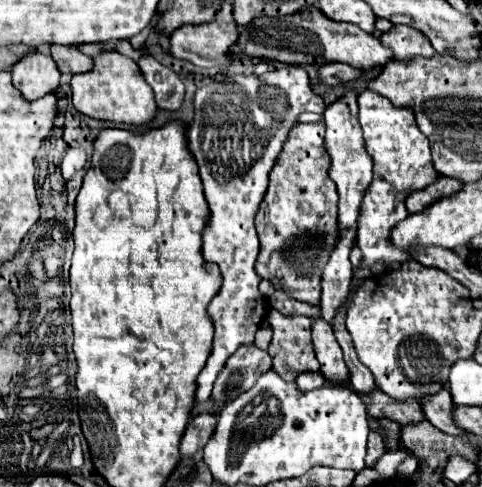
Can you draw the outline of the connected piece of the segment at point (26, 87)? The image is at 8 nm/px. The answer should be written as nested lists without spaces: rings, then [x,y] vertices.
[[[34,52],[32,56],[26,56],[18,64],[14,64],[12,78],[14,86],[22,92],[22,96],[32,102],[56,92],[60,84],[60,70],[50,56]]]

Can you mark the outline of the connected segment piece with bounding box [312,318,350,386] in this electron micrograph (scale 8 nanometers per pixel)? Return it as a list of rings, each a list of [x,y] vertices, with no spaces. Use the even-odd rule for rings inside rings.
[[[316,318],[312,324],[312,342],[324,380],[328,380],[334,386],[350,382],[350,370],[344,364],[342,348],[336,344],[336,336],[330,324],[324,324],[322,318]]]

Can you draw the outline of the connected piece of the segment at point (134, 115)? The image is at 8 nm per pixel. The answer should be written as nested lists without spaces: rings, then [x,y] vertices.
[[[104,52],[94,58],[94,68],[86,74],[72,76],[72,104],[90,118],[120,122],[126,126],[142,126],[154,120],[158,106],[152,88],[146,84],[138,64],[118,52]]]

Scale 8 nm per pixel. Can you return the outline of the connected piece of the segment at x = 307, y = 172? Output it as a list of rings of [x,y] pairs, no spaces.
[[[324,120],[292,128],[270,172],[270,186],[256,214],[260,238],[256,272],[310,306],[320,306],[320,274],[338,240],[338,192],[328,176],[330,156],[324,148],[324,132]]]

